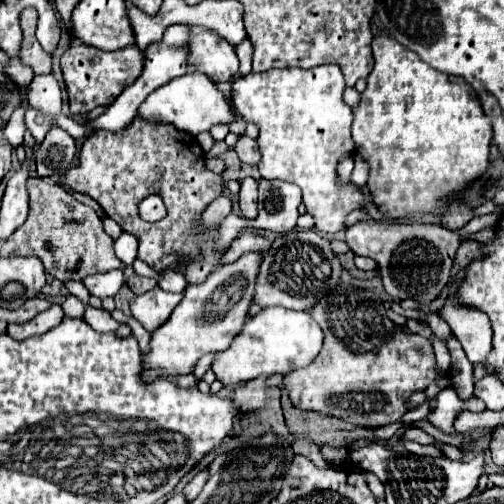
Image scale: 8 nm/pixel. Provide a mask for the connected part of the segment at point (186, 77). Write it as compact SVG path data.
M187 72L169 84L157 88L147 100L139 106L139 114L145 120L157 120L165 124L177 126L177 130L185 130L193 136L207 132L213 124L231 124L235 120L235 110L225 100L223 92L213 84L213 80L203 72Z

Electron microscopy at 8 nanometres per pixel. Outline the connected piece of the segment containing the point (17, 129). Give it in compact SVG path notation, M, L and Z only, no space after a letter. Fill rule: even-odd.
M27 96L21 100L19 108L15 108L15 112L11 114L9 122L7 122L7 128L5 128L5 138L9 140L9 144L13 148L21 146L23 144L23 134L25 134L25 110L29 108L29 100Z

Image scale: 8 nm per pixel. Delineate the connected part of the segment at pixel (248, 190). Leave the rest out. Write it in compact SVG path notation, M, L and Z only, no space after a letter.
M245 178L241 182L239 206L241 206L241 214L245 218L255 218L257 216L257 182L253 178Z

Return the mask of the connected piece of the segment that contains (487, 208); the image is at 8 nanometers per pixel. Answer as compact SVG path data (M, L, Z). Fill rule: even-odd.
M375 36L373 50L375 68L367 78L361 104L353 106L351 134L357 156L351 182L363 188L369 176L367 190L373 196L373 204L389 218L403 218L409 214L439 214L445 228L457 230L463 228L473 216L494 213L498 206L493 201L487 201L477 208L469 208L465 202L461 202L461 192L487 172L489 146L493 138L491 120L485 116L473 88L461 78L433 70L429 64L421 62L417 54L401 46L391 36Z

